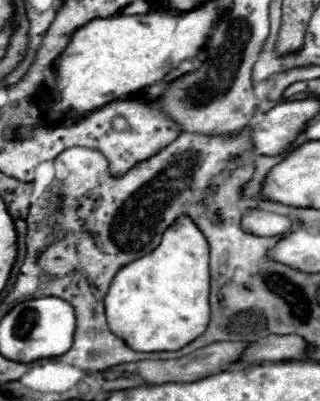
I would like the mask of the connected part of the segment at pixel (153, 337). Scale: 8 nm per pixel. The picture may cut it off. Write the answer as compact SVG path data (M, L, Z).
M182 216L150 254L122 266L104 298L110 330L138 352L180 350L196 340L210 318L208 242L198 226Z

